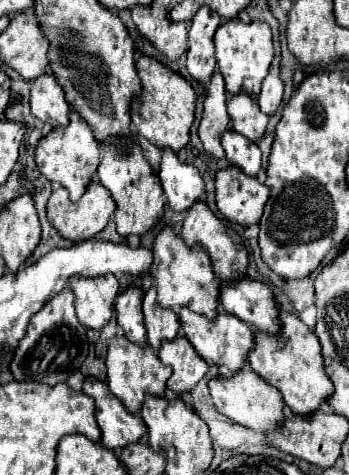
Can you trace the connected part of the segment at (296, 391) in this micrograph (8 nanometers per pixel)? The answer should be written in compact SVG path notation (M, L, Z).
M283 311L281 321L283 329L279 337L267 337L263 333L255 333L255 349L249 353L249 365L263 381L281 391L285 405L295 415L309 417L309 413L315 413L319 405L333 395L333 385L325 373L317 335L309 327L305 327L295 313Z

